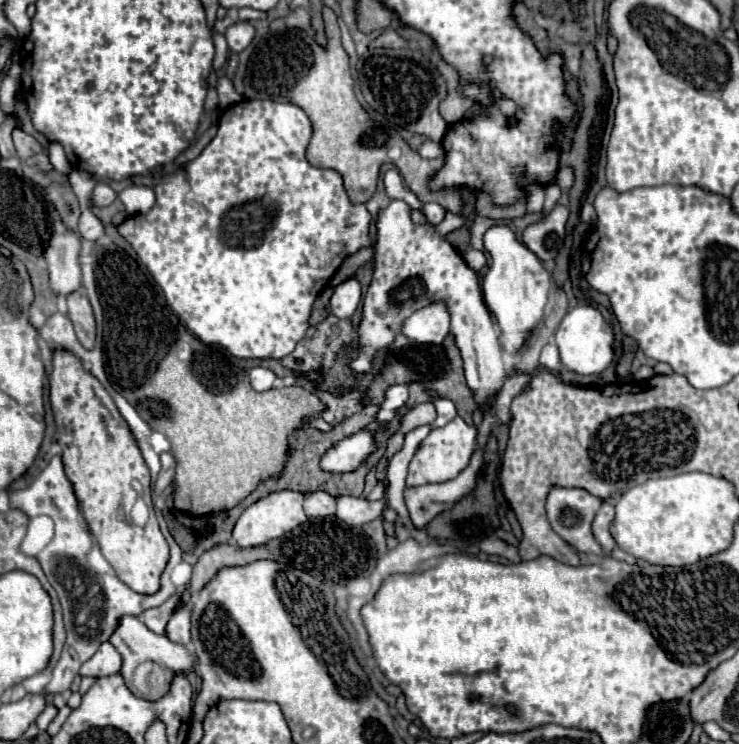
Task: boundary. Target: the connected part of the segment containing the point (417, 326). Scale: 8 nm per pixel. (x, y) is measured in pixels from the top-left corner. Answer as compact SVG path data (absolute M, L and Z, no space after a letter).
M444 301L430 303L408 317L402 333L416 343L442 343L450 333L450 313Z

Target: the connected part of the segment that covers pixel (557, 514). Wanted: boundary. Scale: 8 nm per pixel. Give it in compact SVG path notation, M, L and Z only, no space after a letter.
M552 489L546 501L546 511L548 511L548 521L552 525L552 529L568 543L572 545L578 553L586 553L586 555L598 555L602 557L602 549L600 543L596 541L596 537L592 535L592 521L600 509L602 501L598 497L592 497L588 491L584 489Z

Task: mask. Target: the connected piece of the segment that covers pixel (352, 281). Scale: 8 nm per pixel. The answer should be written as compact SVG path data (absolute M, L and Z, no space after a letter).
M350 277L334 289L334 295L330 299L330 309L336 317L350 319L352 313L358 309L360 301L362 301L360 281L356 277Z

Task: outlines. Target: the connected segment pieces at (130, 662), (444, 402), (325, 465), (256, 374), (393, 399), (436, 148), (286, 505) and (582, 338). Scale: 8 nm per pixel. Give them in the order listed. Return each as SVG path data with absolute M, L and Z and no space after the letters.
M122 615L118 619L118 625L110 635L110 643L122 653L122 675L130 691L136 697L149 701L157 701L168 692L174 673L188 671L194 665L194 657L182 645L168 641L164 635L148 631L146 625L134 615Z
M434 399L434 405L436 405L438 415L442 417L442 425L446 425L448 421L452 421L456 417L456 407L450 399Z
M376 423L368 425L364 431L348 439L342 439L334 449L330 449L322 457L320 467L326 471L334 471L334 473L356 469L374 451L374 439L372 439L374 429L376 429Z
M254 367L250 371L250 381L252 381L252 387L256 391L272 389L274 387L274 379L276 379L276 375L270 369L266 369L266 367Z
M392 385L386 391L386 399L382 403L382 409L378 411L378 421L388 423L394 417L394 411L400 409L408 401L408 385Z
M426 139L420 147L418 147L418 153L425 158L444 157L444 149L438 141L430 141Z
M284 491L284 493L270 493L268 497L256 501L254 505L250 505L242 515L240 521L236 523L234 531L232 531L232 541L238 543L240 547L252 547L266 544L274 537L284 535L286 531L298 527L300 523L304 523L308 517L302 509L302 501L304 497L296 491Z
M578 305L572 311L568 311L556 329L556 345L560 351L560 361L564 363L566 369L582 375L602 373L614 361L612 343L614 333L610 323L606 323L600 311L590 305Z

